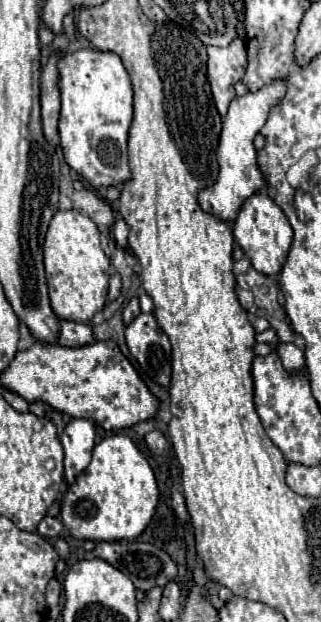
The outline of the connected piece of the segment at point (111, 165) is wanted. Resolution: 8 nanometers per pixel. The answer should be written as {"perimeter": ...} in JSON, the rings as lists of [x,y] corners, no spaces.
{"perimeter":[[[81,49],[59,61],[61,117],[59,135],[65,161],[93,189],[123,185],[131,179],[127,159],[127,131],[133,119],[133,91],[129,75],[115,53]]]}

